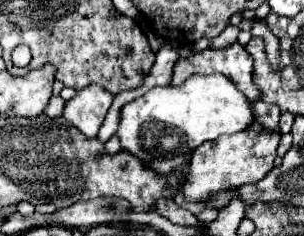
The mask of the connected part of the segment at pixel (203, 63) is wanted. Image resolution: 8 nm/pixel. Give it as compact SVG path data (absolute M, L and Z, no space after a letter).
M239 42L223 50L203 50L189 58L179 58L173 68L171 84L177 86L193 74L215 74L215 72L225 74L237 86L237 90L243 92L249 100L259 98L259 90L251 82L253 58Z

